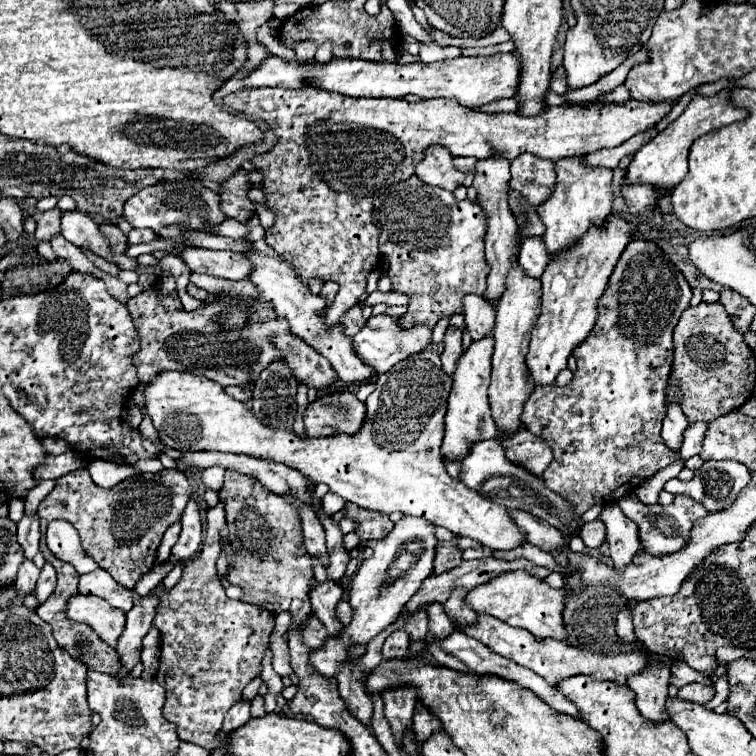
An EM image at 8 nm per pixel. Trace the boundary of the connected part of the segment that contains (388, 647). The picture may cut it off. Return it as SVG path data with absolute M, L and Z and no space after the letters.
M395 630L383 644L383 660L397 660L407 654L409 634L405 630Z

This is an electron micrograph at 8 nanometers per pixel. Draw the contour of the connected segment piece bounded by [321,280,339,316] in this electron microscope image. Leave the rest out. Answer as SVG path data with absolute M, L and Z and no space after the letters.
M329 280L329 282L325 282L325 286L323 286L323 290L321 290L321 294L325 296L325 300L327 302L327 308L325 309L325 312L321 314L321 316L324 316L325 313L328 311L328 309L331 306L331 302L333 302L333 298L335 298L335 294L339 292L339 284L337 282L333 282L333 280Z

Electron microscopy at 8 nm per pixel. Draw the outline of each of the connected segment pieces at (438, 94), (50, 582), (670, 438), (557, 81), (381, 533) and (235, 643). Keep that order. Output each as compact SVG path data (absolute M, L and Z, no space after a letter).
M515 54L495 56L459 56L453 60L441 60L433 64L389 64L367 60L331 60L329 64L305 64L313 84L317 88L339 92L345 96L371 96L371 98L403 98L415 94L419 98L459 98L461 104L479 108L493 100L513 98L519 88L521 66Z
M45 564L37 580L37 590L35 590L35 598L39 600L39 604L43 604L55 592L55 584L57 584L57 572L51 564Z
M669 404L667 408L667 416L663 420L663 440L665 444L669 444L667 448L673 448L673 452L679 452L681 444L683 444L683 432L687 430L689 422L683 416L683 412L677 408L677 404Z
M557 68L557 70L553 72L551 88L553 88L557 94L565 94L565 92L567 92L567 84L565 84L565 70L563 70L563 68Z
M355 504L345 506L347 518L353 518L359 522L357 534L361 540L379 540L385 538L393 530L393 522L387 514L379 514L373 510L361 510Z
M223 504L207 510L203 550L195 560L185 562L183 576L171 592L159 588L161 604L153 622L161 632L157 680L167 690L163 716L177 726L183 742L197 744L207 752L217 748L217 732L221 730L225 712L241 700L243 688L261 674L261 660L275 626L275 616L269 610L225 596L215 568L221 554L219 530L223 526Z

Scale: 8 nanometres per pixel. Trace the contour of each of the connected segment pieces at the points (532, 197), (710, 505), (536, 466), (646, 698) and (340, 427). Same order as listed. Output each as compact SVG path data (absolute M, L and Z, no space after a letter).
M521 154L511 162L511 188L521 192L533 206L541 204L555 188L555 162Z
M713 460L713 462L703 462L703 466L695 472L695 478L691 482L681 482L679 478L673 478L669 482L665 482L663 490L671 492L671 494L687 494L693 500L701 502L707 512L719 512L729 508L735 502L735 496L751 482L751 472L745 464L735 462L735 460Z
M521 428L513 438L507 438L507 440L501 438L499 442L507 450L509 460L531 470L537 476L541 476L545 466L549 466L549 462L553 460L553 454L551 454L551 448L547 446L547 442L543 438L527 432L525 428Z
M653 668L653 672L645 672L645 676L629 678L629 688L635 692L641 716L653 724L661 724L670 719L665 711L670 676L670 668Z
M353 392L327 394L309 404L305 412L307 436L333 436L337 432L353 434L365 420L365 404Z

